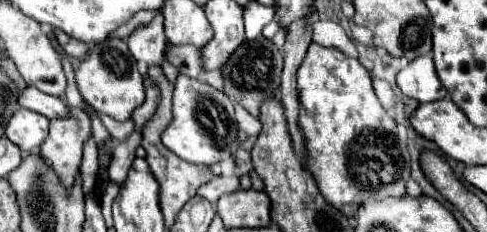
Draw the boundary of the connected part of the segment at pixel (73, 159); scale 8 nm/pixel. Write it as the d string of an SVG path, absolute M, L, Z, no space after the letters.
M74 109L72 115L76 115L76 119L52 119L50 135L40 147L40 157L50 165L66 189L76 181L82 163L82 147L92 135L86 113Z

